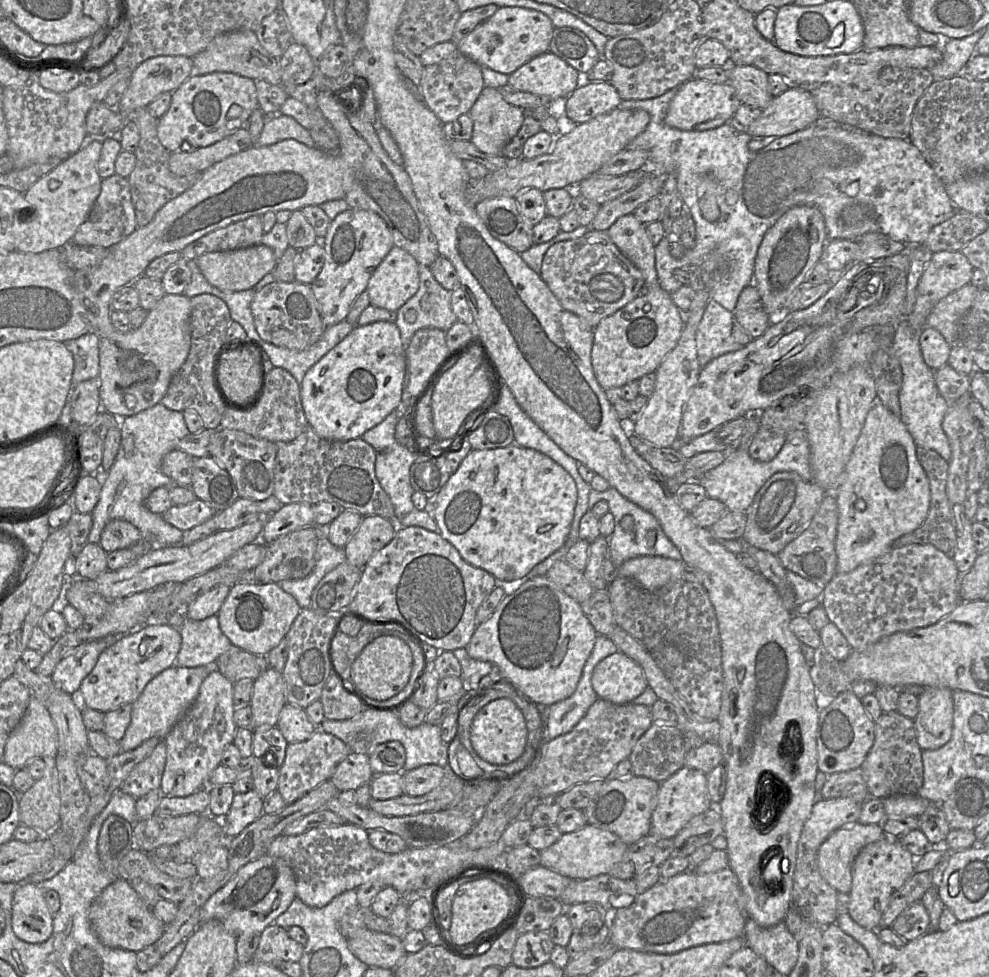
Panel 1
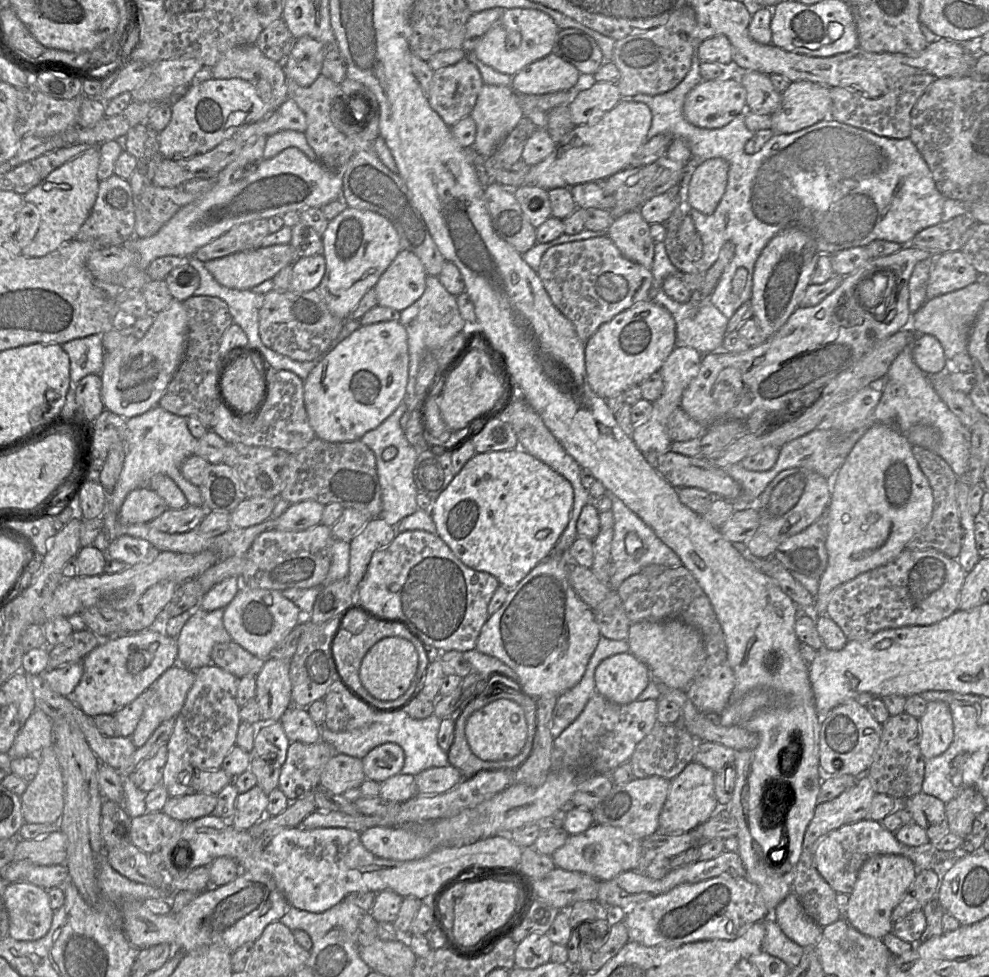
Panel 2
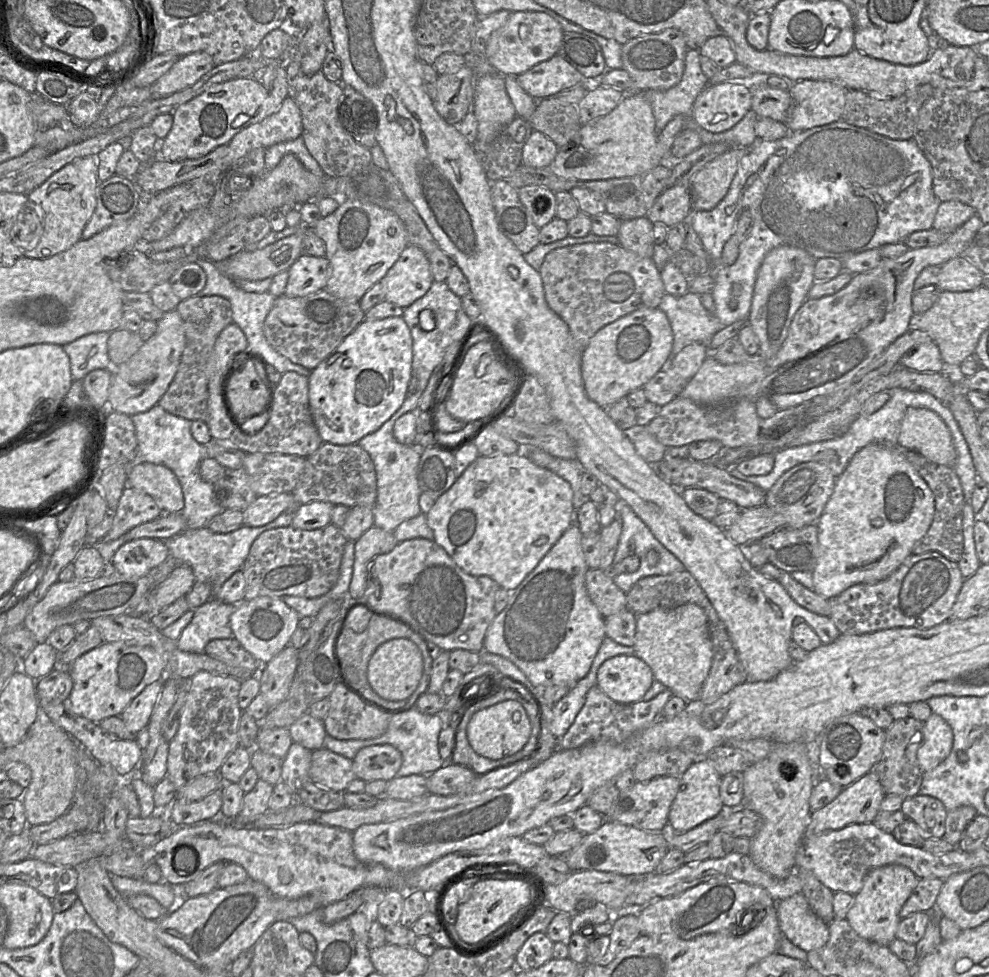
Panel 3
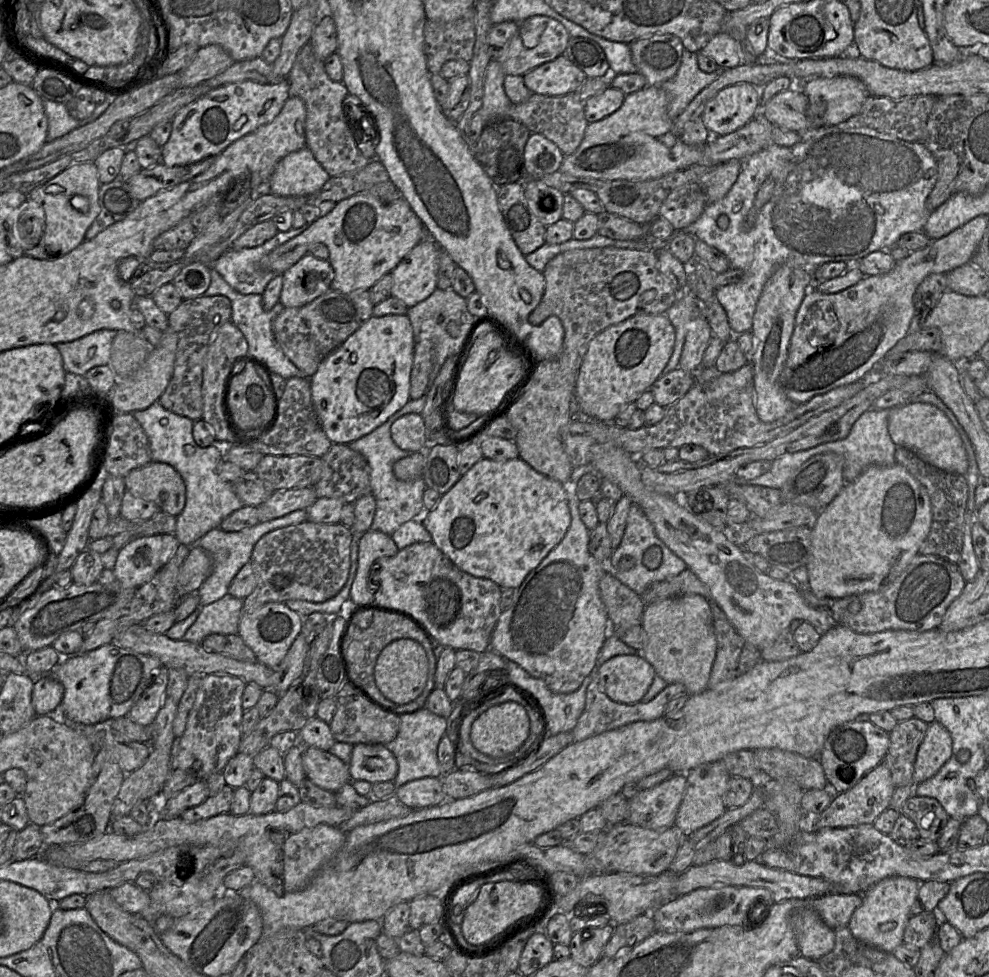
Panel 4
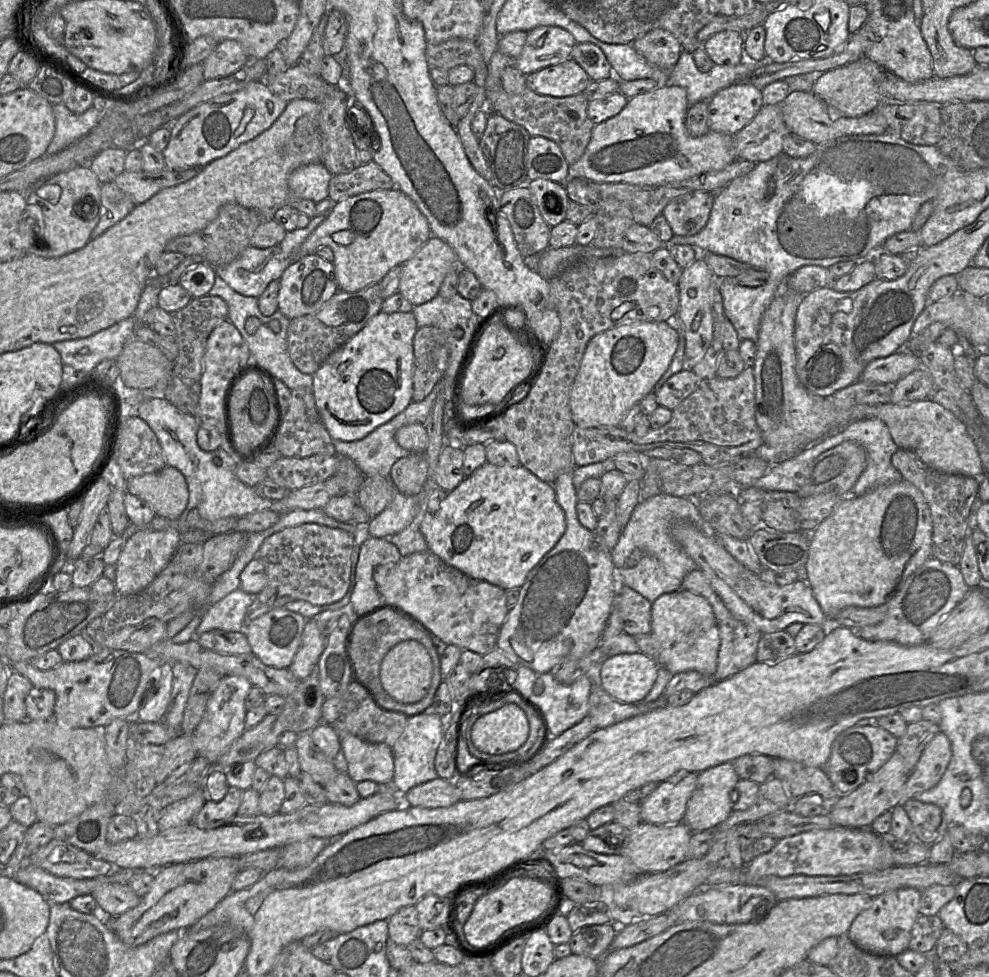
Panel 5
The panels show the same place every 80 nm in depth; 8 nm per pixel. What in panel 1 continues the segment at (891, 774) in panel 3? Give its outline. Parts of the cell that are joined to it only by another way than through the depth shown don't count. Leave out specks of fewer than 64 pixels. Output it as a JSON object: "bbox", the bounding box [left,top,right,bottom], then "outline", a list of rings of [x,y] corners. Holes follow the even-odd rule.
{"bbox":[861,711,923,799],"outline":[[[894,711],[883,713],[874,723],[874,743],[861,765],[870,796],[884,799],[895,795],[917,795],[923,785],[923,763],[914,720]]]}

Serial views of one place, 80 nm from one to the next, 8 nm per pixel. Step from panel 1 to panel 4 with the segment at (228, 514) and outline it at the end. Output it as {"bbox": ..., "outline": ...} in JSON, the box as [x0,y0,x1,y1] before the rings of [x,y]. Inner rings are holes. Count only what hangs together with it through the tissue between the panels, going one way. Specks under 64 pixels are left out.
{"bbox":[259,487,318,523],"outline":[[[313,487],[279,490],[259,506],[260,523],[282,517],[296,510],[306,510],[318,499]]]}

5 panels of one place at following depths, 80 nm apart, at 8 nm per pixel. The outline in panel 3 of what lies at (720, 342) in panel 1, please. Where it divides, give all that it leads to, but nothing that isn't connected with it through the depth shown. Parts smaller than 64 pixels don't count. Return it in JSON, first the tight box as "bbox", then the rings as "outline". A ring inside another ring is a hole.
{"bbox":[658,291,724,372],"outline":[[[690,291],[680,297],[666,293],[658,309],[666,314],[673,331],[672,352],[662,369],[665,372],[684,347],[701,343],[709,349],[713,336],[724,328],[716,315],[704,308],[700,295]]]}

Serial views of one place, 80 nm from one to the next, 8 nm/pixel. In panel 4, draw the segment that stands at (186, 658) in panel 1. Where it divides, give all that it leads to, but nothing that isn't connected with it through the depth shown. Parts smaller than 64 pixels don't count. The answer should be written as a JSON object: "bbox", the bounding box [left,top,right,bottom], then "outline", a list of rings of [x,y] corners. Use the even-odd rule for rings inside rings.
{"bbox":[183,594,243,644],"outline":[[[226,594],[217,601],[203,606],[183,639],[200,644],[210,634],[238,634],[243,600]]]}

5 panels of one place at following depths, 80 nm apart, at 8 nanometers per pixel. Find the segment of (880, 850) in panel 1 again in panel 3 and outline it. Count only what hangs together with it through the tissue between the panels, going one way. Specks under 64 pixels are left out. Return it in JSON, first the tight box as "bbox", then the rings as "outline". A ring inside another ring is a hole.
{"bbox":[846,864,919,946],"outline":[[[897,864],[872,869],[865,877],[863,887],[854,896],[854,902],[847,912],[846,919],[853,930],[862,938],[889,946],[896,938],[896,931],[901,920],[899,913],[919,879],[907,867]]]}

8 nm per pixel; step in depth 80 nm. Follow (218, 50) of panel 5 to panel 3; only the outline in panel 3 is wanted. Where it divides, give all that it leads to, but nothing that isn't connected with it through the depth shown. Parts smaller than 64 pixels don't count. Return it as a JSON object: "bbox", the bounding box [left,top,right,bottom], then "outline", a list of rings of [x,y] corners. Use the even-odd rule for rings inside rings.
{"bbox":[151,52,215,97],"outline":[[[194,52],[181,56],[171,69],[151,86],[153,97],[163,97],[186,89],[215,67],[206,52]]]}

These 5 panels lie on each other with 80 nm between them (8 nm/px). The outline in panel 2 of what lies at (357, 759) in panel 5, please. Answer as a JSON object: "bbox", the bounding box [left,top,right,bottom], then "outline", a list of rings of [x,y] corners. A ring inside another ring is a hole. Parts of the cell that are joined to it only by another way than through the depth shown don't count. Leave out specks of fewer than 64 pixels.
{"bbox":[362,742,405,783],"outline":[[[387,742],[376,746],[362,758],[366,779],[379,783],[401,772],[405,755],[395,743]]]}

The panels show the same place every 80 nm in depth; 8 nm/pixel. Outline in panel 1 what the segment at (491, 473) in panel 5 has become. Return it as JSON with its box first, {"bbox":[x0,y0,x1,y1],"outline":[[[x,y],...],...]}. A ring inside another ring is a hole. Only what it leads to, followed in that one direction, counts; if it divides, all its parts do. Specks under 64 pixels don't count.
{"bbox":[430,443,577,586],"outline":[[[513,443],[504,448],[471,450],[436,497],[431,500],[430,513],[439,527],[439,534],[459,551],[466,562],[486,570],[498,581],[498,584],[513,586],[517,580],[527,575],[537,564],[544,561],[564,544],[571,529],[577,498],[575,481],[563,467],[536,450]]]}

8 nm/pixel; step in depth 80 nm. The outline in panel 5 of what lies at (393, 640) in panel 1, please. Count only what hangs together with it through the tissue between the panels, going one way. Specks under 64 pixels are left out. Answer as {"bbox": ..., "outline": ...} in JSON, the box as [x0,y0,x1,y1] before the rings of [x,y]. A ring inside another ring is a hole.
{"bbox":[380,640,432,703],"outline":[[[416,640],[401,641],[382,660],[380,680],[384,689],[383,693],[393,702],[417,703],[427,694],[431,685],[432,673],[432,660],[426,648]]]}

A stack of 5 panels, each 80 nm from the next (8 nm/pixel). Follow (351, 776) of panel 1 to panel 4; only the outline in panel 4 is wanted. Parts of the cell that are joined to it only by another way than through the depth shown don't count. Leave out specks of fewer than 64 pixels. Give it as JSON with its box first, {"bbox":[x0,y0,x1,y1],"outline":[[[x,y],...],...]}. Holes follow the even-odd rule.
{"bbox":[302,746,351,793],"outline":[[[303,746],[302,763],[306,778],[316,786],[335,793],[351,781],[349,765],[329,751]]]}

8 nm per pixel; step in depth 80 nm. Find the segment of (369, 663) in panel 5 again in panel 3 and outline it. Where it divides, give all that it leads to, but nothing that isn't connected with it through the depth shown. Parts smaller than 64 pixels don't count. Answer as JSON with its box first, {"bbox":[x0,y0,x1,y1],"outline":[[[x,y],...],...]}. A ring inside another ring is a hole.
{"bbox":[336,614,433,710],"outline":[[[373,614],[369,620],[368,626],[362,633],[356,633],[348,626],[343,625],[336,640],[336,655],[340,662],[341,676],[354,684],[355,682],[353,679],[362,682],[366,689],[368,689],[371,688],[367,678],[368,663],[371,656],[381,644],[394,638],[406,638],[414,642],[419,647],[423,658],[423,673],[421,680],[413,694],[408,699],[406,699],[405,706],[402,707],[405,710],[408,710],[414,707],[420,695],[427,692],[430,683],[433,662],[433,657],[429,655],[423,638],[419,633],[414,631],[411,626]]]}

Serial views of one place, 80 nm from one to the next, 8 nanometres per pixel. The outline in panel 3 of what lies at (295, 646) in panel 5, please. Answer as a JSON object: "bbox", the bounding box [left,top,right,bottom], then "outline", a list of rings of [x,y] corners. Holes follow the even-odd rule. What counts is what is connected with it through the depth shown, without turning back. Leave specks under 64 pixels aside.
{"bbox":[229,596,300,665],"outline":[[[259,596],[236,605],[235,610],[230,616],[229,624],[233,637],[261,665],[264,665],[288,645],[300,618],[298,613],[285,604],[282,598]]]}

